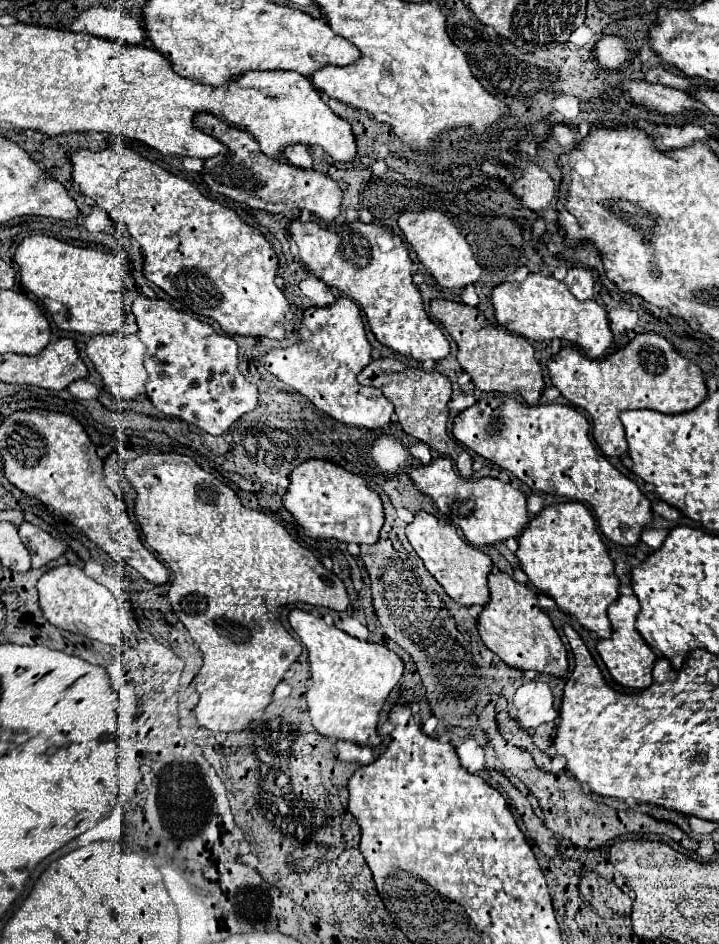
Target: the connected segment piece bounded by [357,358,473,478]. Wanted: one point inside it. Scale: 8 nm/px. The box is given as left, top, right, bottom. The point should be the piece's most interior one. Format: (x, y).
(420, 398)

